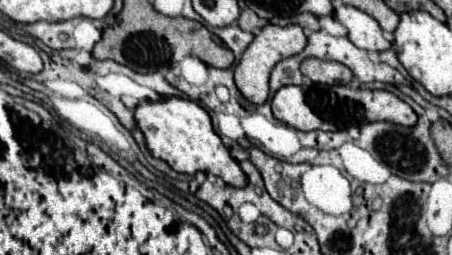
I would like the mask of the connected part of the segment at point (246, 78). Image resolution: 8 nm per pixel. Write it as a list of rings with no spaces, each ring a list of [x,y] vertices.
[[[266,25],[256,37],[254,41],[248,45],[248,49],[244,51],[240,63],[234,69],[234,81],[238,91],[254,105],[262,105],[268,99],[268,77],[272,67],[286,59],[292,57],[296,53],[300,53],[306,47],[306,33],[300,25],[286,25],[286,27],[278,27],[278,25]]]

